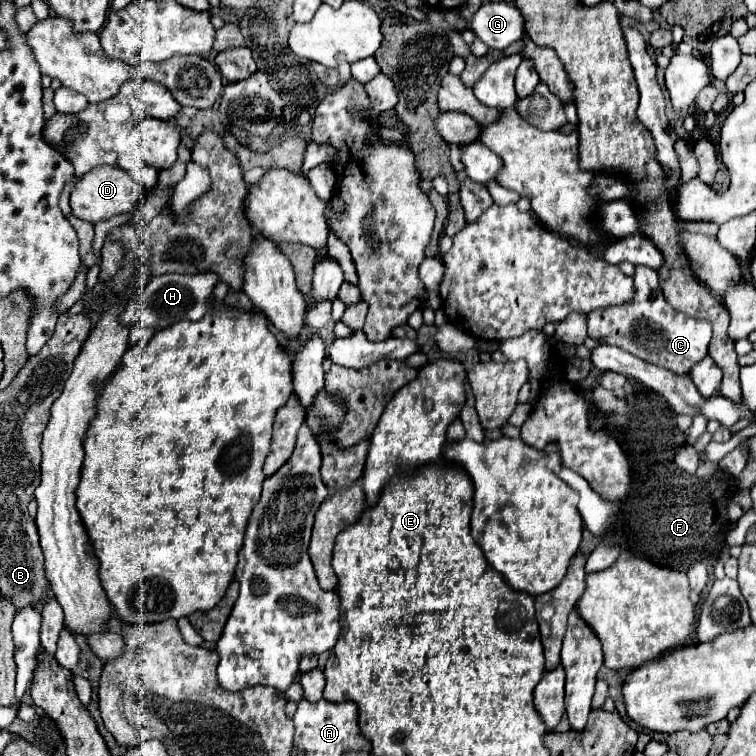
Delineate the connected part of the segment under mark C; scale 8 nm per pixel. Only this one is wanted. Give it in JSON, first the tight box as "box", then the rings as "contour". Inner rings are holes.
{"box":[586,266,712,374],"contour":[[[636,266],[634,288],[636,288],[636,296],[630,304],[600,308],[586,314],[588,336],[590,338],[610,336],[608,344],[620,346],[622,350],[646,362],[674,370],[676,374],[688,372],[698,360],[702,360],[708,354],[708,342],[712,336],[710,322],[688,318],[682,316],[680,312],[674,312],[674,308],[670,308],[670,304],[662,296],[658,284],[658,272],[646,266]]]}

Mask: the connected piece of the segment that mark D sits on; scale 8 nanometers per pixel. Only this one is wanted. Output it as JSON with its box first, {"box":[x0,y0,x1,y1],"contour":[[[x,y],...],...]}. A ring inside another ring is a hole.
{"box":[70,166,142,224],"contour":[[[96,166],[88,174],[78,178],[78,182],[74,184],[74,188],[70,192],[70,206],[72,206],[72,214],[76,218],[96,224],[110,216],[116,216],[122,212],[132,212],[136,202],[140,200],[140,196],[142,196],[142,188],[122,168]]]}

